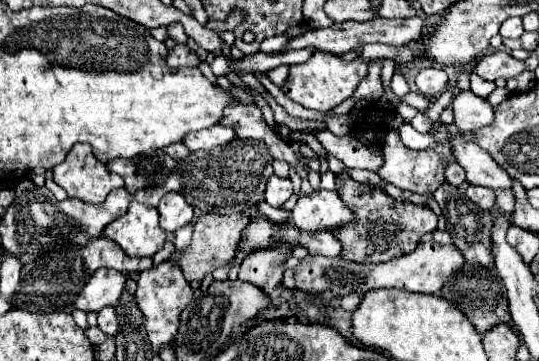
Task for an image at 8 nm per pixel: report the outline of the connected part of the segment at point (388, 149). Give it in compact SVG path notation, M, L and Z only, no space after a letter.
M393 130L383 142L383 156L385 164L381 166L379 176L401 190L411 190L417 194L433 194L445 182L445 166L449 164L449 160L453 160L453 152L447 146L435 146L429 150L409 150L401 146L401 140Z

